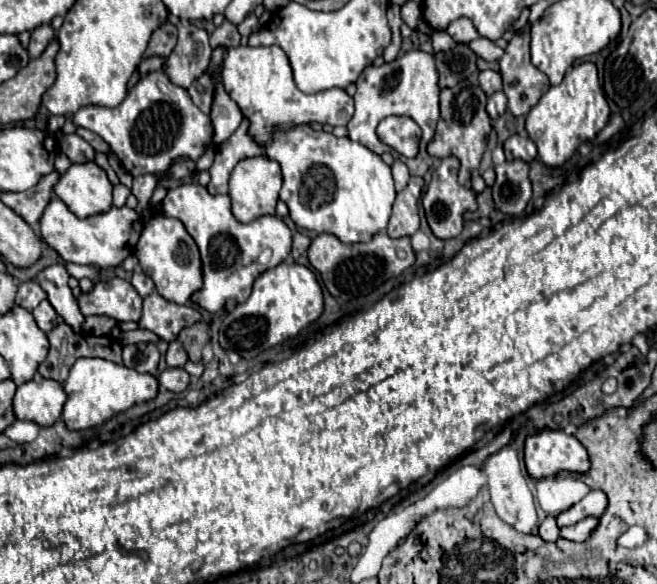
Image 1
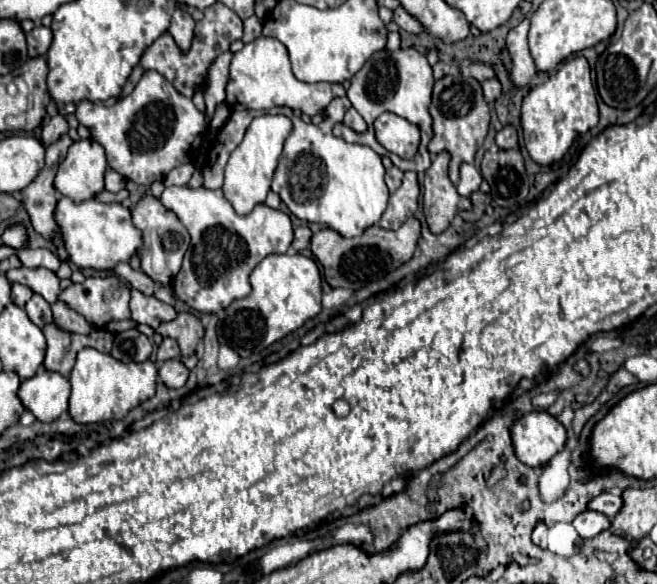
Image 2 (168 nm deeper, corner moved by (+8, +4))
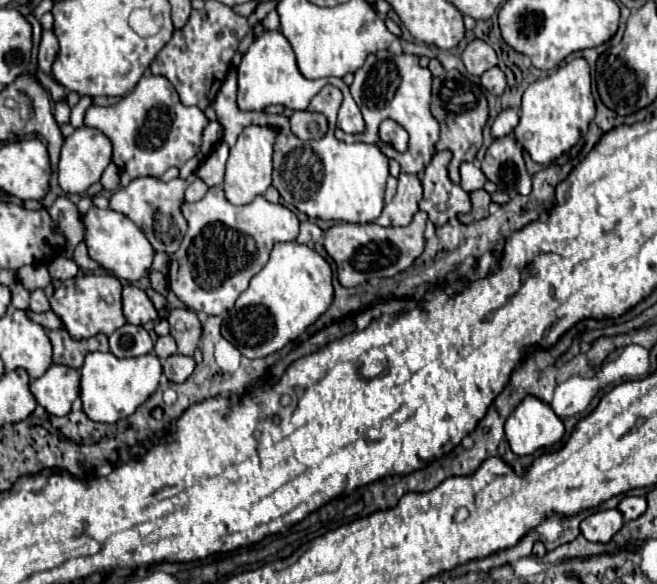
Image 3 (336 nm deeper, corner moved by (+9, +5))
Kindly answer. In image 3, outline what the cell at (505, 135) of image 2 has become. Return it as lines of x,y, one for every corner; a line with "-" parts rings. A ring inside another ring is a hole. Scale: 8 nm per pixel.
506,108
498,114
498,118
492,124
492,136
494,138
502,138
506,134
510,134
518,124
518,112
514,108

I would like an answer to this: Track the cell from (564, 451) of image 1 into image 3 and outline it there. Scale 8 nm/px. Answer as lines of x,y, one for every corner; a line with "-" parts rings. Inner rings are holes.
526,396
516,406
516,410
508,416
504,428
506,428
506,440
508,440
510,448
512,448
512,452
518,454
518,456
534,454
538,448
554,446
564,436
564,424
562,424
562,420
554,414
554,410
546,402
542,402
536,396

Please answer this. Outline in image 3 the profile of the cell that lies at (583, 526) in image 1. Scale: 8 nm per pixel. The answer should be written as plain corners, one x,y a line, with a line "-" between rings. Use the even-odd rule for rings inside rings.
602,510
582,520
580,530
586,540
606,544
622,528
622,524
624,524
624,516
620,510

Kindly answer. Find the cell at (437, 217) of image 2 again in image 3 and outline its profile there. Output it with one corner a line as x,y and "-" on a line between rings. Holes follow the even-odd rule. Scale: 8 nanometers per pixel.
448,150
436,152
422,178
424,198
420,202
420,210
424,210
436,226
444,226
452,216
460,212
470,212
468,194
448,178
450,160
452,154

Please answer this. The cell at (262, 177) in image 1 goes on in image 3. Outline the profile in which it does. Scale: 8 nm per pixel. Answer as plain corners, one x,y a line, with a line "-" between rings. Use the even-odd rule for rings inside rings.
250,126
238,136
238,142
230,148
230,156
226,162
224,176
224,194
232,204
248,204
254,196
266,192
272,184
272,146
274,146
274,130

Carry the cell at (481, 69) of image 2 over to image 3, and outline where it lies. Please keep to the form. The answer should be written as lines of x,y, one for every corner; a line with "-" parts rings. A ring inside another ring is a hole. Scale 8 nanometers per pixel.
472,40
464,52
462,52
462,62
466,66
466,70
470,74
476,74
480,76
482,72
486,72
486,68
492,68
498,64
498,58
496,58
496,52
490,44
486,44
484,40

